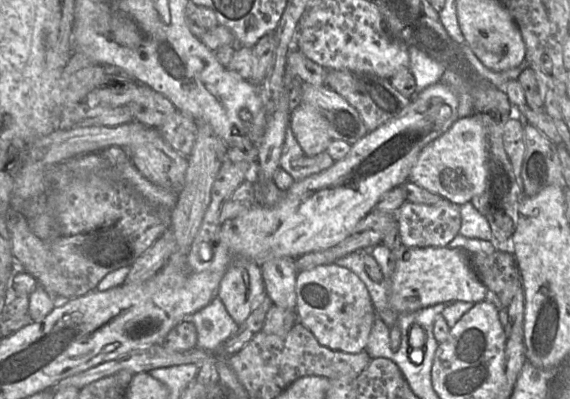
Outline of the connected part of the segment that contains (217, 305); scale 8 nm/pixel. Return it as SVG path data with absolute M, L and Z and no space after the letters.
M217 296L184 321L190 321L196 327L196 347L208 352L222 352L224 342L233 336L239 328Z

